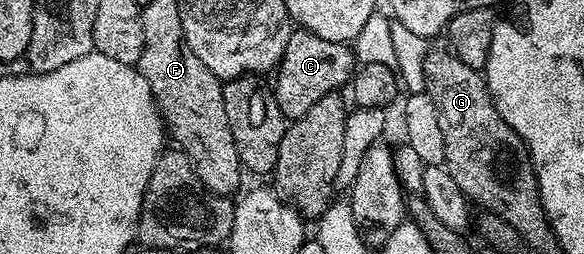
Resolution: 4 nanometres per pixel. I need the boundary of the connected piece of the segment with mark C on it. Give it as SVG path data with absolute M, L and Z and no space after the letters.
M293 30L290 42L286 42L284 56L274 72L274 95L285 121L302 118L302 114L306 114L306 110L310 110L318 98L326 98L326 94L331 92L340 92L343 84L345 87L351 81L357 67L356 55L348 44L318 38L318 34L313 32Z

